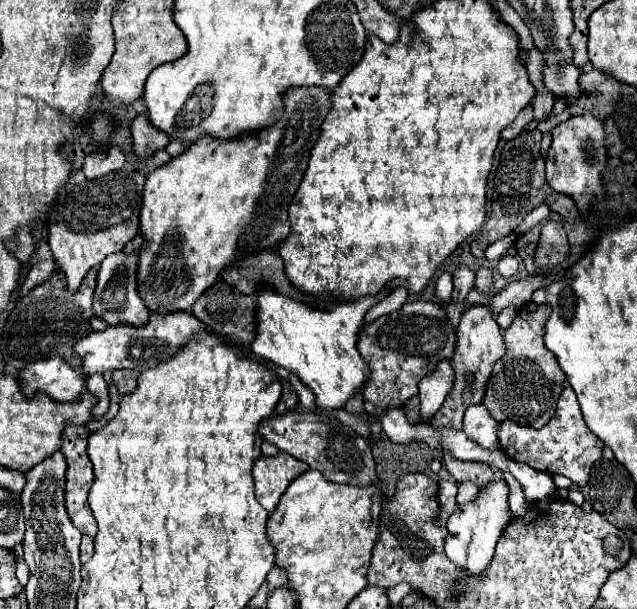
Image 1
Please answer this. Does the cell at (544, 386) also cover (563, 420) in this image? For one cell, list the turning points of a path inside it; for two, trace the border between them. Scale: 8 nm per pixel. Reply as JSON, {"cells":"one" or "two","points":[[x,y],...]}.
{"cells":"two","points":[[521,426],[529,427],[530,429],[541,429],[543,426],[546,426],[555,415],[557,402],[563,391],[564,383],[566,383]]}

